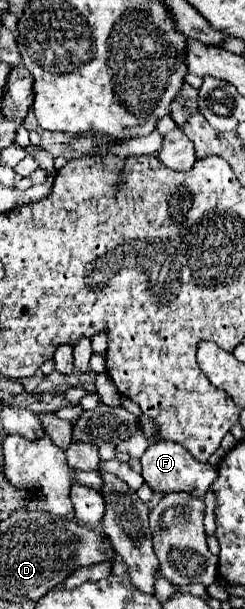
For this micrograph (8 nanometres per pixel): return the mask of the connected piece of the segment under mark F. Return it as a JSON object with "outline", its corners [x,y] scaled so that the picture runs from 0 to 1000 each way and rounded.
{"outline":[[[620,724],[588,747],[571,750],[580,760],[580,783],[588,790],[637,806],[637,810],[694,810],[694,806],[808,806],[792,813],[833,816],[841,803],[873,793],[873,783],[890,783],[890,770],[857,760],[792,757],[743,731],[710,724]]]}

